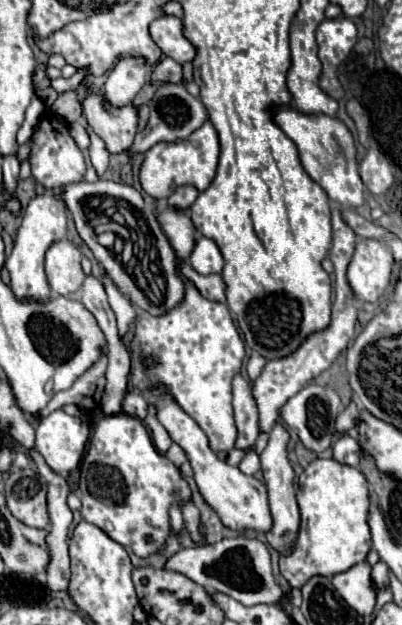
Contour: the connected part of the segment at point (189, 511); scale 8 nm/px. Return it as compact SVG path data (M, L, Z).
M186 502L186 504L182 506L182 514L184 514L184 522L186 522L186 526L188 526L190 534L192 534L192 540L194 540L196 544L202 544L202 542L200 542L200 534L198 534L198 518L200 518L198 508L196 508L194 504Z

